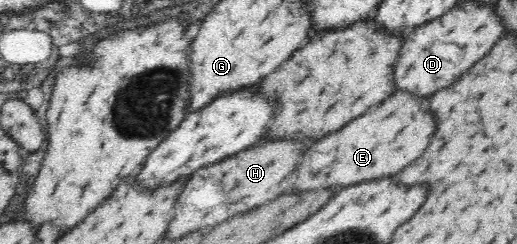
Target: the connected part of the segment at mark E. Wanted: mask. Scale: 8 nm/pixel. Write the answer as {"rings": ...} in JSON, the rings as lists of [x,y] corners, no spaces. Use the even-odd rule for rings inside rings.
{"rings":[[[396,91],[376,105],[376,109],[368,109],[368,113],[356,117],[350,125],[344,125],[344,129],[316,141],[304,153],[304,159],[296,169],[298,181],[294,183],[294,191],[318,187],[336,191],[365,181],[392,177],[426,151],[434,131],[436,121],[430,113],[428,99]]]}

